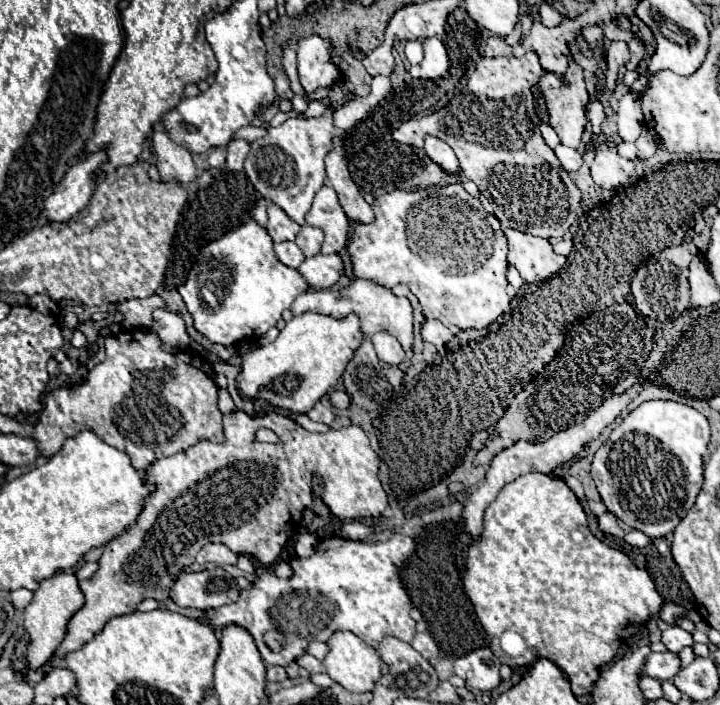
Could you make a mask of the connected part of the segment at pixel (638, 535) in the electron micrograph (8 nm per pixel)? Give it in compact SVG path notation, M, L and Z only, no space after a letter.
M631 530L627 536L625 536L625 542L631 546L637 546L637 548L645 548L651 542L643 532L637 532L637 530Z

